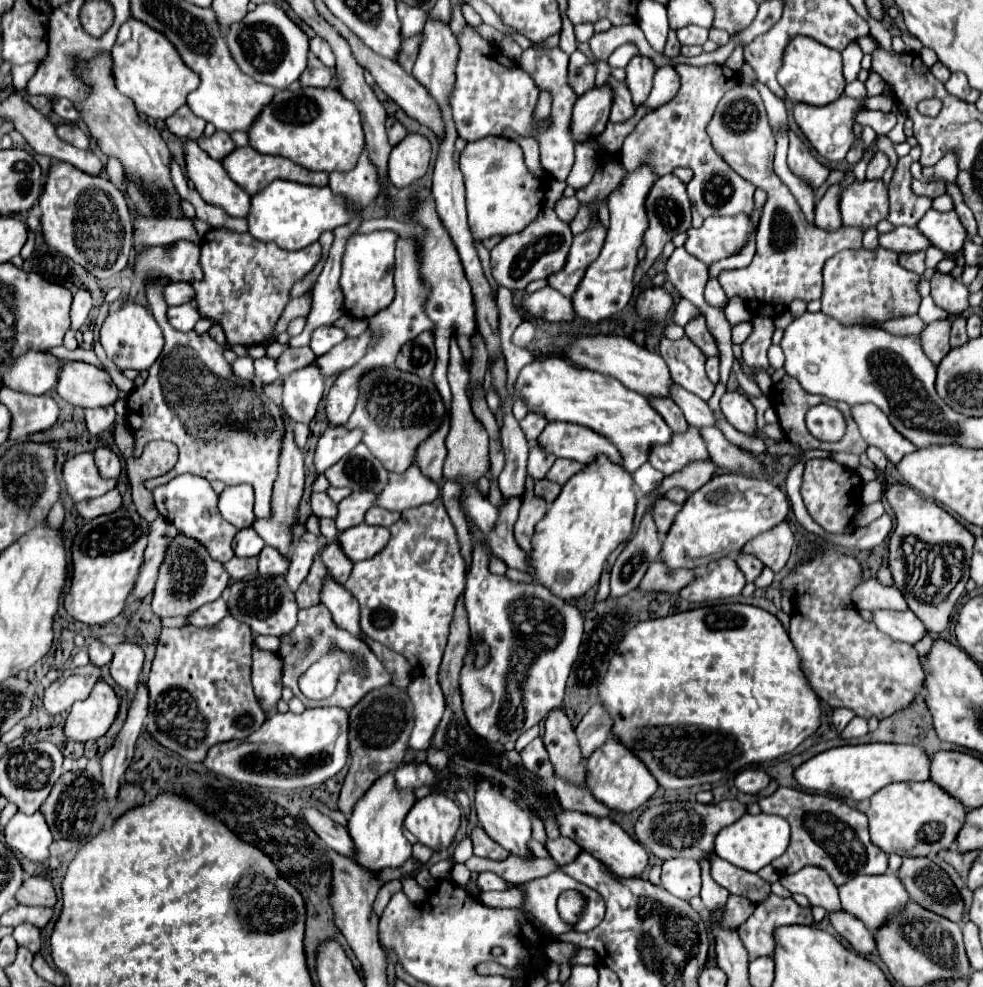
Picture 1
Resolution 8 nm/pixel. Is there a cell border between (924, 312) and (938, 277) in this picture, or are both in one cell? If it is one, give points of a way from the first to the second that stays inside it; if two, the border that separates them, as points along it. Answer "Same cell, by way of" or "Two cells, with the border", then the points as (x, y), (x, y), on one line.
Two cells, with the border (930, 294), (931, 298), (933, 298), (933, 300), (935, 301), (935, 304), (939, 306), (939, 308), (942, 308), (947, 314), (949, 314), (949, 317)

